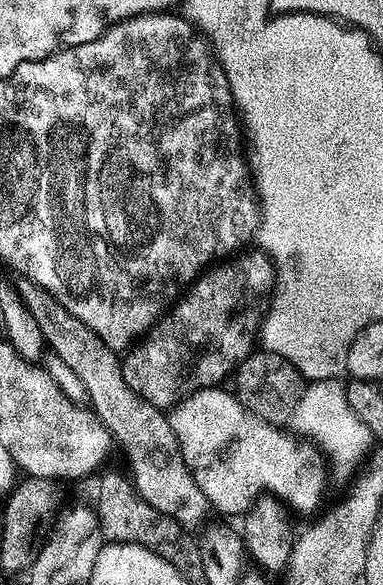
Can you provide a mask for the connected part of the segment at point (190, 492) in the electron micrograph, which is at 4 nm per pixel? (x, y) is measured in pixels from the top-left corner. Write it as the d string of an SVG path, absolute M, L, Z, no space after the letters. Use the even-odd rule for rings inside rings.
M48 292L48 299L56 307L26 307L28 313L32 313L36 325L40 325L40 333L44 333L47 348L58 354L55 355L57 362L68 365L68 369L72 369L72 373L76 373L76 377L80 377L86 390L89 406L108 432L109 438L111 435L122 446L122 451L126 454L127 461L130 462L128 474L134 487L138 490L138 495L144 497L144 501L148 501L148 505L152 505L152 509L172 517L181 527L195 529L194 527L200 526L205 521L206 514L211 514L212 508L209 500L206 499L206 494L200 489L200 485L196 485L194 475L186 463L186 458L182 456L178 438L170 424L169 414L163 408L154 407L142 395L137 395L128 385L128 381L124 381L122 359L117 350L106 345L88 325L82 324L68 309L64 309L64 305L50 292Z

